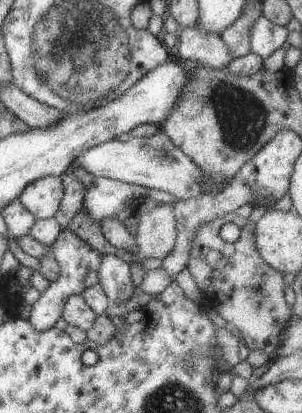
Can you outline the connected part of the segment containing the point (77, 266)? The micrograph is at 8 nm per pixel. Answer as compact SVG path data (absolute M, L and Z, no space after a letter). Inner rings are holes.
M61 229L56 239L50 244L50 255L57 261L60 268L57 280L49 283L49 286L42 292L36 303L26 309L25 316L33 330L43 332L53 327L53 324L61 318L64 302L68 296L80 295L86 287L93 286L98 282L98 264L101 254L90 248L69 230Z

